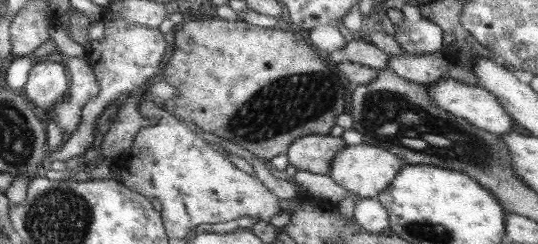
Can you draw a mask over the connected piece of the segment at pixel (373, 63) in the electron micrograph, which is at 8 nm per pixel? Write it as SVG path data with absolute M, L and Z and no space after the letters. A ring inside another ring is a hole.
M352 39L344 44L342 50L327 54L326 57L330 58L330 61L334 64L344 61L354 62L375 71L384 70L386 64L388 64L388 55L372 45L371 42L368 42L367 39Z

